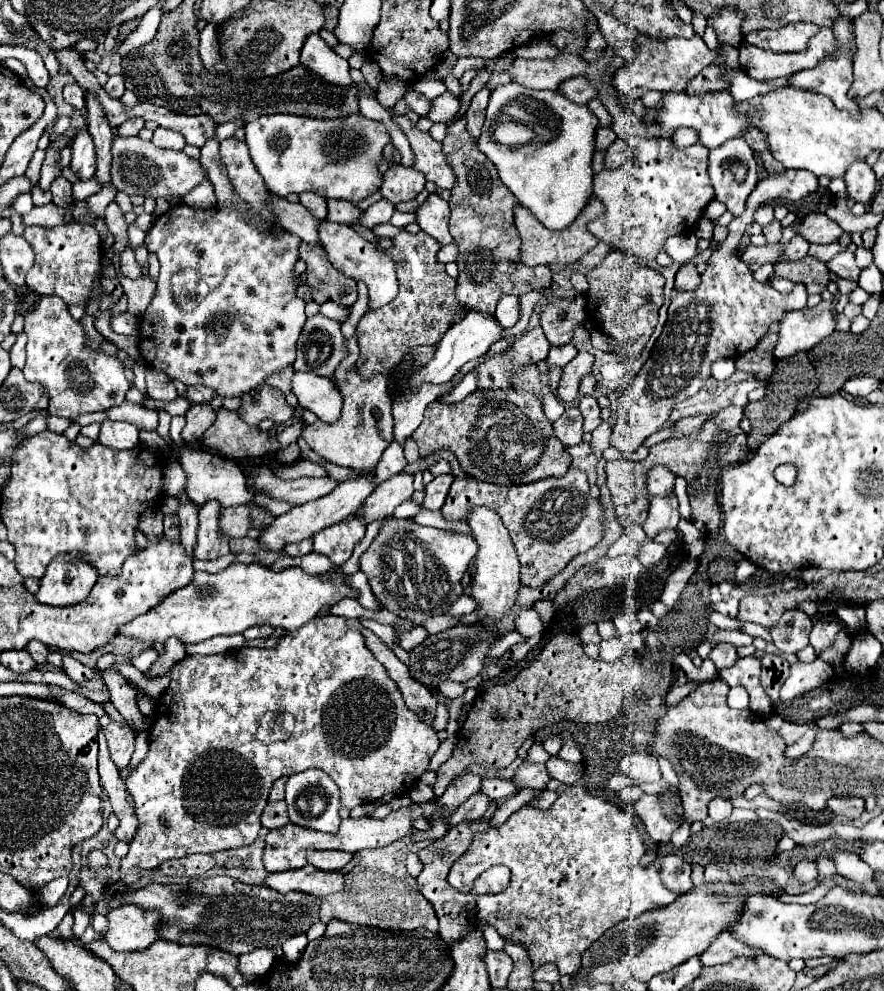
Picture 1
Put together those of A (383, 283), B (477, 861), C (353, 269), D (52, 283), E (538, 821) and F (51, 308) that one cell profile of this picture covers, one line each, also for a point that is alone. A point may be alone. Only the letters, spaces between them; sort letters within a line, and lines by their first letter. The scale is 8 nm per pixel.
A C
B E
D
F

